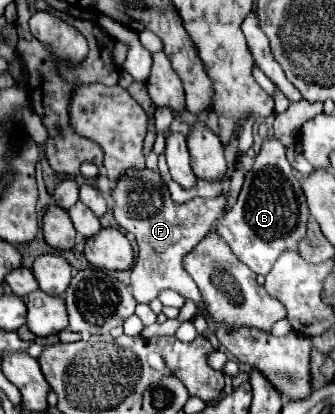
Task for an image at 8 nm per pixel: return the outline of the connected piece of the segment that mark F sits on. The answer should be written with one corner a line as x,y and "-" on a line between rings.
135,170
123,172
111,188
113,214
117,224
135,234
139,246
139,260
131,268
131,288
137,302
151,302
161,290
175,290
183,298
195,302
199,310
205,312
201,292
193,278
183,268
183,256
211,230
215,220
223,214
225,196
219,198
191,198
183,204
171,200
169,188
157,170

